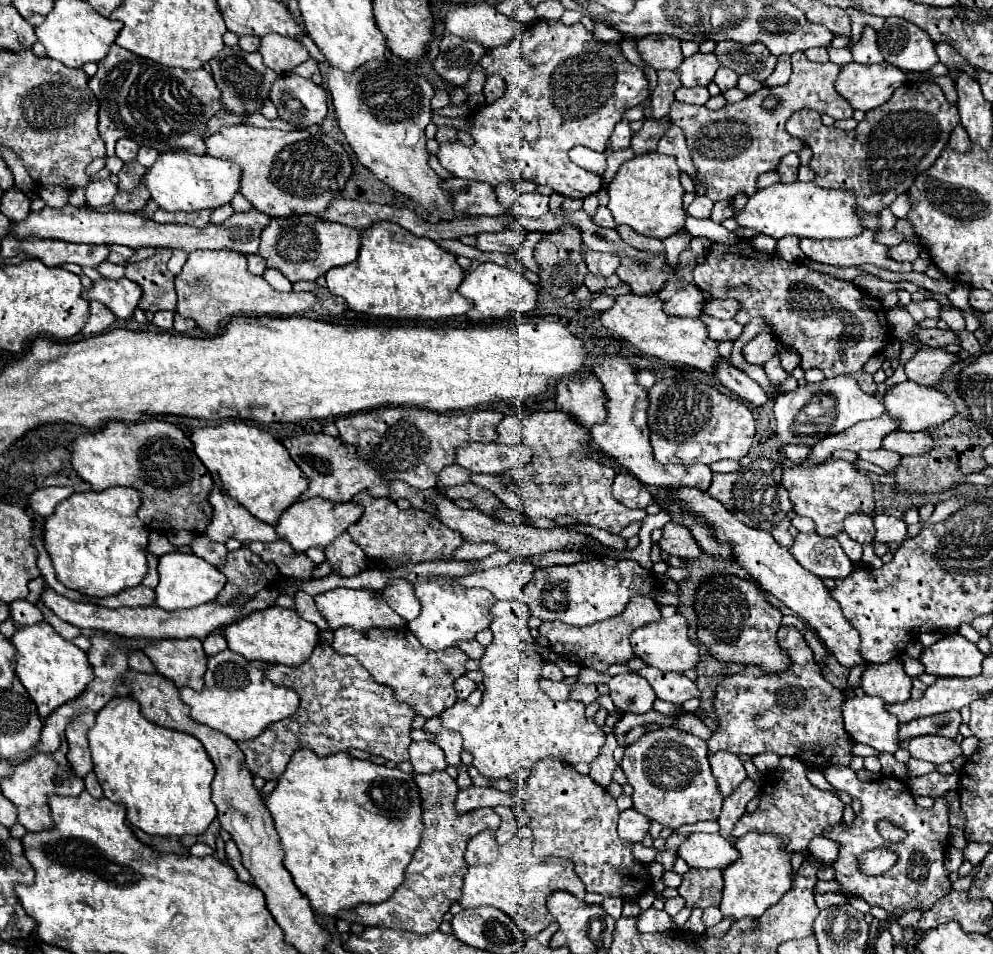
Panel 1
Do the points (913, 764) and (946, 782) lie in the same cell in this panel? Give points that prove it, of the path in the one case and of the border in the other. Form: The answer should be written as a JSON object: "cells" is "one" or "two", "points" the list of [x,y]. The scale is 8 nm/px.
{"cells":"two","points":[[908,780],[915,779],[915,777],[918,776],[925,776],[926,774],[931,774],[932,772],[936,771]]}

